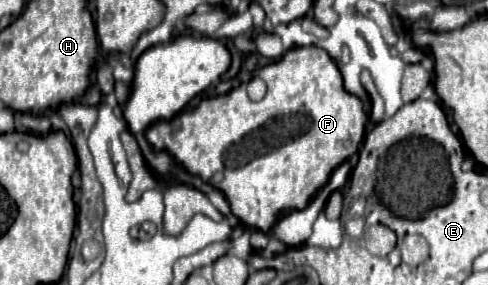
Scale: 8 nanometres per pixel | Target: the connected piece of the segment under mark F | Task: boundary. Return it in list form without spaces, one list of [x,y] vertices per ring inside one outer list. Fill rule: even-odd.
[[[319,46],[291,48],[291,50],[287,50],[277,62],[271,62],[271,64],[267,64],[267,66],[263,66],[263,68],[259,68],[259,70],[253,70],[253,74],[261,76],[261,78],[265,80],[265,84],[267,84],[267,94],[265,94],[263,102],[251,102],[249,96],[247,96],[247,92],[245,92],[245,84],[241,82],[237,88],[229,90],[229,92],[223,94],[223,96],[205,96],[205,98],[199,102],[197,108],[193,108],[191,112],[181,112],[179,116],[175,116],[173,122],[155,122],[153,126],[147,128],[145,136],[147,136],[147,140],[151,142],[151,146],[161,148],[161,150],[167,150],[179,164],[185,166],[187,172],[197,174],[197,176],[201,176],[205,182],[209,182],[211,186],[223,190],[223,194],[225,194],[225,198],[227,198],[227,202],[229,202],[233,214],[239,216],[243,224],[247,224],[247,226],[253,228],[253,230],[263,230],[263,232],[267,232],[267,230],[275,224],[275,220],[277,220],[279,214],[283,214],[283,212],[287,212],[287,210],[301,210],[301,208],[305,208],[305,206],[309,204],[309,200],[315,196],[315,192],[329,180],[331,172],[333,172],[339,164],[343,164],[351,154],[357,152],[359,142],[361,142],[363,136],[365,136],[367,114],[365,114],[365,110],[363,110],[361,100],[359,100],[355,94],[349,94],[349,92],[345,90],[345,86],[343,86],[343,76],[341,76],[341,72],[339,72],[337,64],[333,62],[333,58],[331,58],[323,48],[319,48]],[[299,120],[301,120],[301,126],[305,124],[305,126],[303,126],[305,130],[299,128]],[[277,150],[279,150],[279,158],[269,158],[269,154],[271,154],[271,152],[277,152]]]

